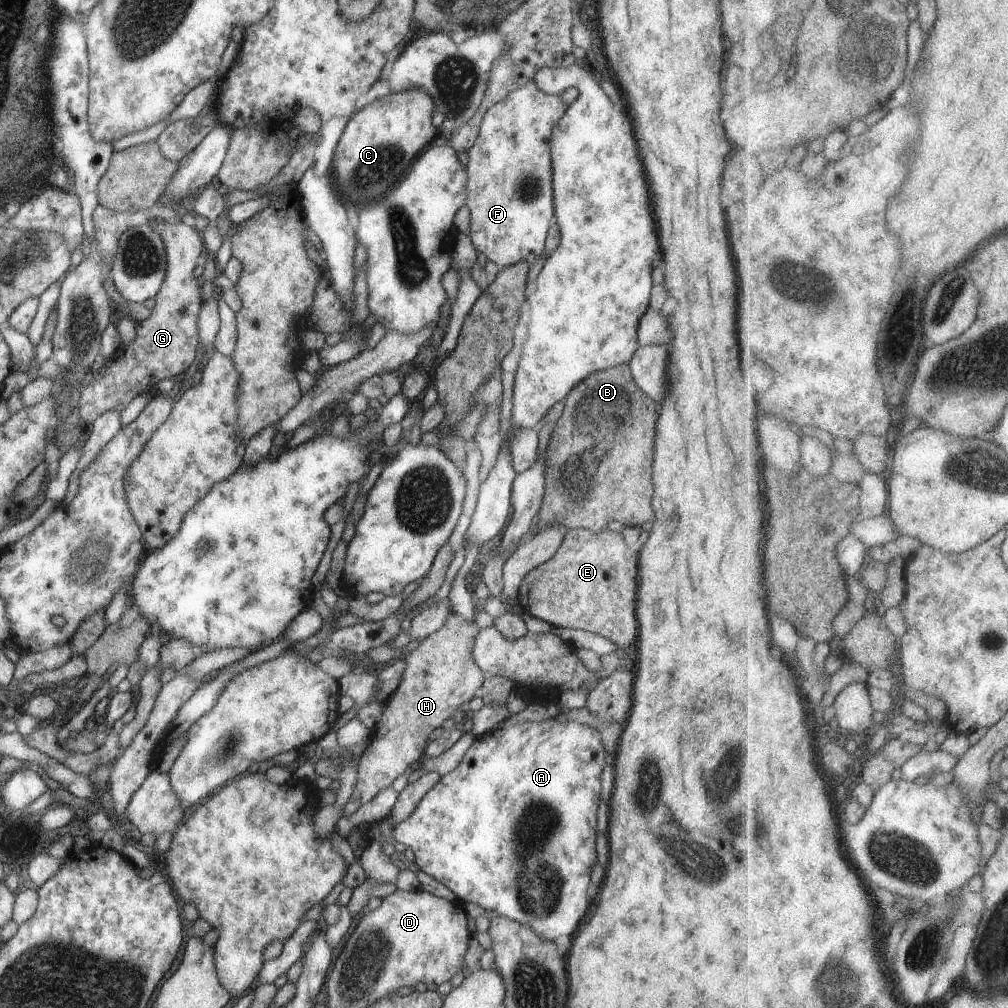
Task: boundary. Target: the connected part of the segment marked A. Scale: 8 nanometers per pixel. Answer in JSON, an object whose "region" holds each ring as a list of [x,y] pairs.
{"region":[[[560,716],[560,722],[546,719],[540,722],[519,722],[514,726],[504,727],[502,730],[488,732],[476,738],[465,752],[460,764],[450,774],[444,775],[429,790],[425,797],[418,803],[416,810],[394,829],[393,838],[382,845],[383,851],[389,855],[395,843],[402,843],[412,849],[415,854],[415,862],[420,870],[440,884],[444,884],[454,892],[455,896],[463,902],[474,902],[486,910],[498,912],[500,917],[511,918],[519,923],[532,927],[532,930],[542,938],[555,941],[562,935],[570,935],[574,938],[576,930],[582,925],[582,920],[588,906],[592,904],[588,898],[588,887],[591,881],[591,872],[597,862],[596,858],[596,812],[600,806],[600,774],[606,765],[607,750],[601,741],[601,734],[578,721],[564,720]]]}

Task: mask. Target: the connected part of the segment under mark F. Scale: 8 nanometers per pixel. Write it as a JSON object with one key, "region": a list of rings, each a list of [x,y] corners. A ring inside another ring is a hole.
{"region":[[[532,80],[527,85],[521,86],[516,90],[513,90],[504,97],[503,101],[497,102],[494,106],[488,109],[488,112],[484,115],[479,126],[479,135],[476,142],[472,145],[472,148],[468,149],[468,164],[467,168],[467,197],[466,206],[471,212],[471,223],[470,223],[470,238],[476,249],[480,250],[482,254],[486,255],[488,261],[494,262],[500,266],[501,269],[507,266],[516,264],[517,262],[527,262],[529,266],[532,266],[542,254],[545,252],[544,242],[546,240],[546,234],[550,230],[550,226],[556,222],[555,214],[553,211],[553,190],[551,185],[552,176],[552,163],[551,163],[551,134],[554,128],[555,122],[558,122],[568,105],[562,102],[560,95],[549,95],[543,91],[540,91],[535,82]]]}

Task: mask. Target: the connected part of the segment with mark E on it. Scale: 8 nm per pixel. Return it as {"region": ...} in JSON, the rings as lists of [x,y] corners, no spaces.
{"region":[[[568,529],[556,554],[534,567],[519,585],[517,600],[534,618],[540,618],[551,626],[562,628],[580,628],[592,634],[599,634],[610,639],[618,649],[633,651],[639,633],[636,616],[638,553],[635,547],[630,547],[622,533],[606,530],[595,533],[586,529]]]}

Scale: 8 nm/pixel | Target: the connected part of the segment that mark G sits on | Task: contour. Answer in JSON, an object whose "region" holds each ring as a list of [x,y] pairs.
{"region":[[[183,221],[171,225],[164,223],[161,239],[165,246],[167,265],[164,280],[161,282],[162,286],[154,297],[156,301],[154,308],[148,318],[137,322],[135,339],[127,345],[122,344],[107,360],[107,365],[96,371],[91,381],[81,390],[78,400],[78,416],[81,422],[86,421],[91,424],[105,412],[122,412],[136,398],[136,395],[144,393],[151,387],[156,387],[161,380],[169,379],[187,370],[196,360],[196,350],[200,343],[198,317],[203,300],[200,297],[201,286],[192,272],[198,264],[200,252],[204,250],[204,243],[195,228],[186,225]]]}

